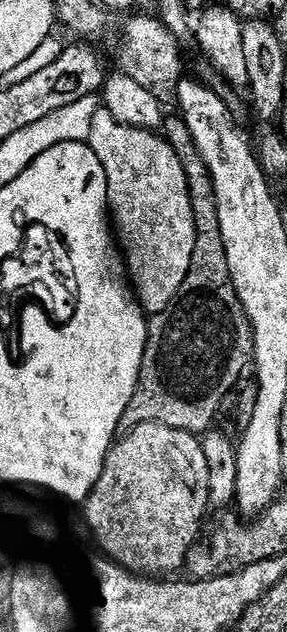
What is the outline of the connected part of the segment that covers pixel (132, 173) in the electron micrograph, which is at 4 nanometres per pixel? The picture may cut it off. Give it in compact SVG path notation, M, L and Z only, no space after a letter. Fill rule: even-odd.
M102 107L97 115L93 115L93 131L89 131L86 144L91 146L97 159L101 159L101 167L105 167L109 213L121 242L127 276L135 296L143 306L144 314L165 311L165 307L173 303L177 291L181 291L181 283L185 283L185 275L193 263L193 243L197 243L197 223L189 197L189 183L185 179L185 167L181 167L181 159L177 159L177 151L173 151L166 136L150 129L140 129L137 125L121 123Z

